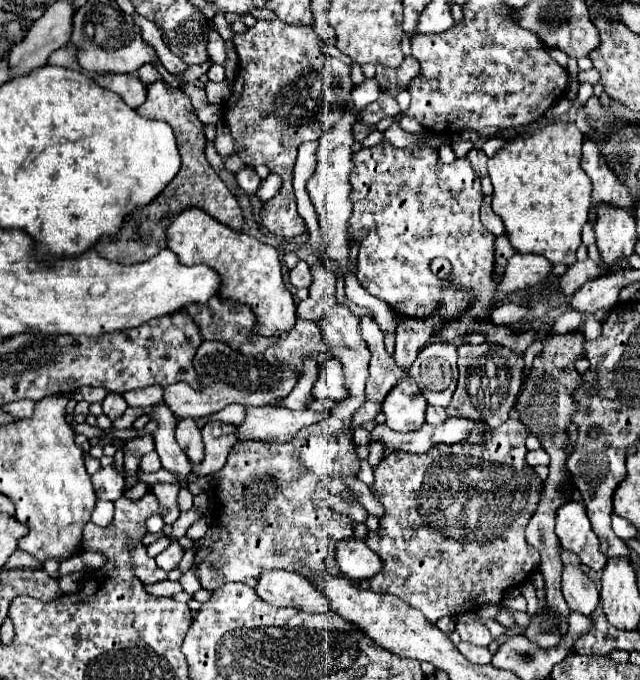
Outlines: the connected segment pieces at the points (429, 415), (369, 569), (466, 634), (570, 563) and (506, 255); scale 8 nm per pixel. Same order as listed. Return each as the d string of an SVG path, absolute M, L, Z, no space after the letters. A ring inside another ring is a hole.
M432 405L426 407L426 423L440 425L444 419L446 419L446 413L442 407L432 407Z
M342 539L336 545L336 561L344 575L350 579L368 579L382 567L380 557L362 539Z
M476 613L458 615L458 619L456 619L456 631L458 631L458 635L460 635L462 641L474 643L474 645L484 645L484 647L488 647L492 643L490 631L476 617Z
M560 547L560 559L562 559L562 593L570 609L576 609L584 615L590 615L596 609L600 591L596 589L594 581L582 573L580 559L572 553Z
M506 235L496 237L496 263L500 269L506 267L506 261L516 253L516 249L512 247L510 239L506 239Z

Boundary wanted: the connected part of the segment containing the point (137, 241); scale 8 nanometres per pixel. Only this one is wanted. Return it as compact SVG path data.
M158 79L152 85L148 85L148 99L136 111L140 111L140 115L144 115L144 117L166 121L172 127L176 141L178 141L182 167L180 167L178 175L166 185L166 189L154 201L150 201L144 207L138 207L138 211L134 211L132 215L126 215L126 219L114 239L102 239L96 245L98 253L104 255L106 259L120 261L120 263L136 263L136 261L150 259L152 255L156 255L160 249L166 247L164 231L168 225L168 217L174 215L176 211L180 211L182 207L200 207L200 209L208 211L208 215L212 215L220 223L232 227L234 231L242 231L242 209L240 209L236 197L224 185L224 181L218 177L218 173L206 161L204 123L196 117L196 113L192 109L192 101L184 93L184 89L172 87L166 81Z

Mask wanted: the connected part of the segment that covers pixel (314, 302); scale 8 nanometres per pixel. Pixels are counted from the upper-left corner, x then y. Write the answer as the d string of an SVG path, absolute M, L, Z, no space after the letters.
M322 261L310 263L310 271L312 271L310 297L298 303L298 311L296 313L300 317L308 319L308 321L316 321L336 301L334 299L334 283L336 283L336 277L324 267Z

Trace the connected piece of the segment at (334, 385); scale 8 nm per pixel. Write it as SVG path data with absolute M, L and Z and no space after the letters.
M336 357L328 359L328 363L320 367L320 377L314 385L314 395L318 399L332 397L336 403L348 399L348 389L344 385L344 367Z

